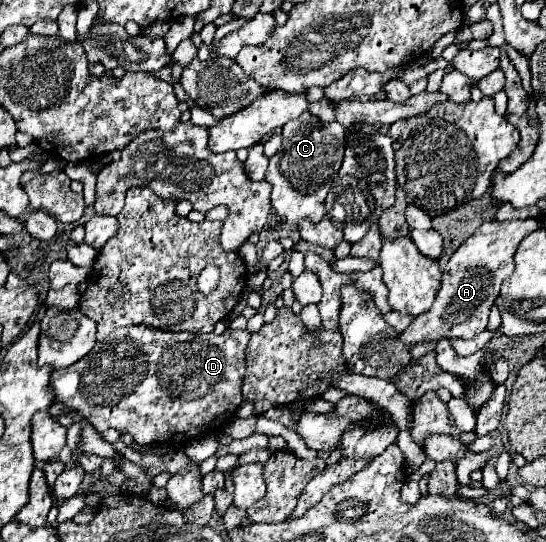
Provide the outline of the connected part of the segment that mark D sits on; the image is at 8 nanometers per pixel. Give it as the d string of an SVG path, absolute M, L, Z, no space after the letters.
M126 326L126 328L116 328L104 342L98 342L92 350L92 354L88 354L88 358L82 358L80 362L76 362L76 366L68 366L62 370L54 370L50 376L50 386L54 388L54 394L60 402L64 402L68 408L76 410L78 414L82 414L100 434L108 428L114 428L118 432L128 432L134 442L138 444L166 444L166 442L192 442L202 434L214 432L218 428L222 428L230 418L236 416L236 410L242 404L242 378L246 372L246 364L244 364L244 350L248 346L248 338L250 332L248 330L232 330L228 328L224 334L192 334L192 332L164 332L164 330L156 330L150 326Z

